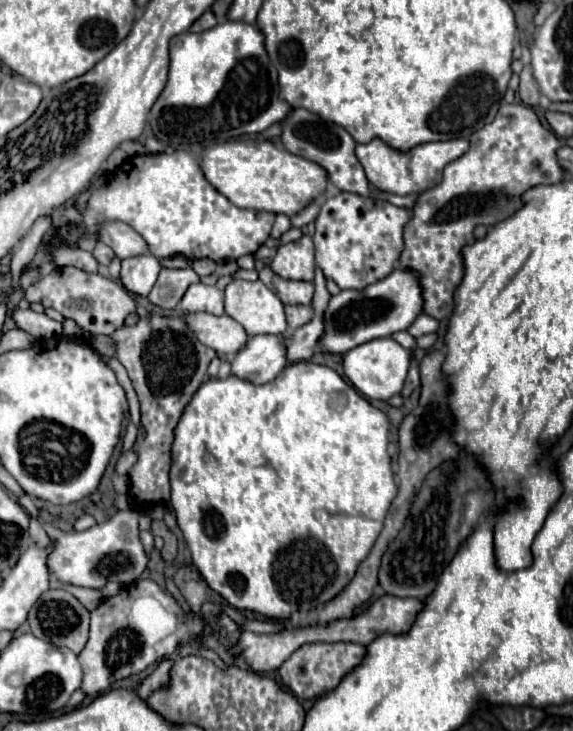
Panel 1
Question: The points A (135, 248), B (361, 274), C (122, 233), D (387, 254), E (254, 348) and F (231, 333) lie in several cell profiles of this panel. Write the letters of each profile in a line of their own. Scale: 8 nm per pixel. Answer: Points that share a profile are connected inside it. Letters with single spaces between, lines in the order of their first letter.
A C
B D
E
F

